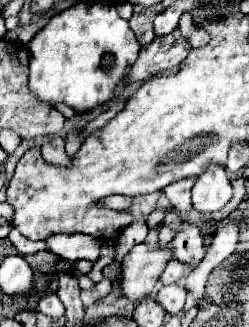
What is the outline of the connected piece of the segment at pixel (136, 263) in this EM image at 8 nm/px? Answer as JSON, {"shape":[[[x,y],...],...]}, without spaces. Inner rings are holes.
{"shape":[[[144,243],[134,245],[122,261],[122,297],[130,299],[132,303],[150,297],[158,277],[170,259],[172,253],[168,247],[150,249]]]}

